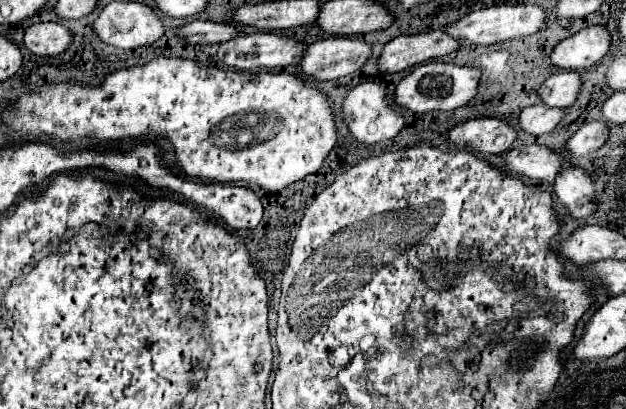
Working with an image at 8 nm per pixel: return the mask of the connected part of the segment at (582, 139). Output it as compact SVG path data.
M594 121L594 123L586 123L582 125L566 143L566 151L570 153L570 157L584 157L592 151L596 151L600 145L604 145L608 139L608 125Z

